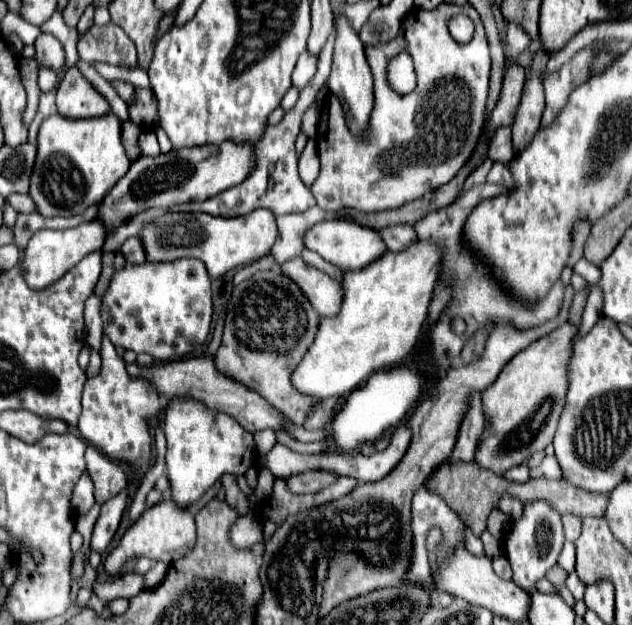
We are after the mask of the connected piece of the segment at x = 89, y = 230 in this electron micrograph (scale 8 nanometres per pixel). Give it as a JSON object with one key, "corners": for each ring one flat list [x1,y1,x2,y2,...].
{"corners":[[101,219,77,225,75,229,65,229,65,231,57,231,57,229,37,231,31,237,31,243,27,245,25,257,23,257,23,269,27,271,29,287,31,289,43,289,43,287,55,283,69,269,73,269,85,255,99,251,105,243,105,237,107,237,107,229,105,229]]}

